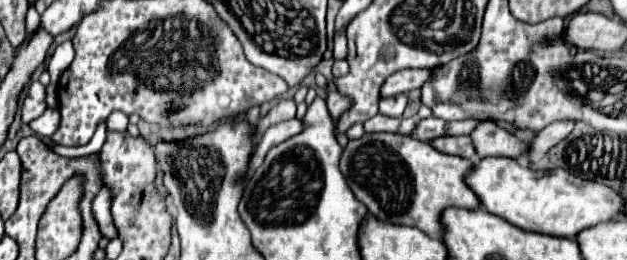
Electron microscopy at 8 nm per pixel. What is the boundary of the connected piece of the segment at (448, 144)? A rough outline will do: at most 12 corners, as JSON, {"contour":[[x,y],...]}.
{"contour":[[470,137],[432,139],[430,145],[440,153],[474,159]]}

